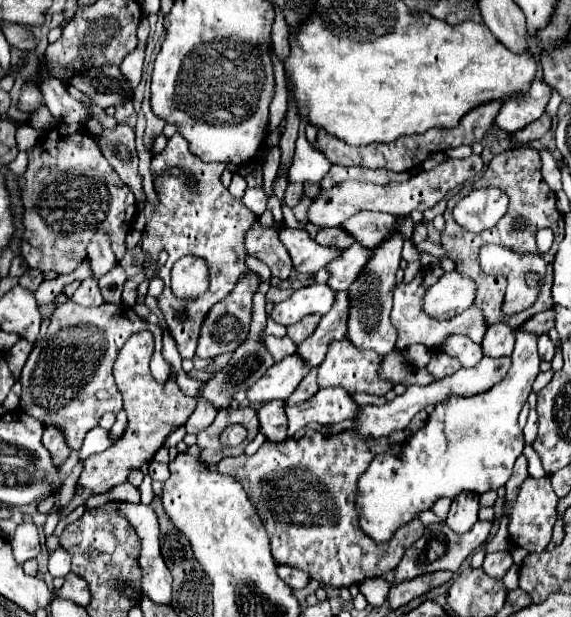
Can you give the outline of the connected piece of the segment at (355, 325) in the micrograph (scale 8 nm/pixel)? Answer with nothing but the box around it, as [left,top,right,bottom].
[347,235,403,355]

